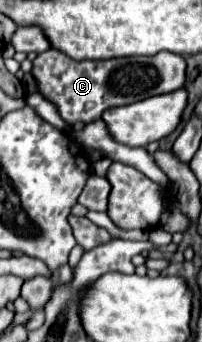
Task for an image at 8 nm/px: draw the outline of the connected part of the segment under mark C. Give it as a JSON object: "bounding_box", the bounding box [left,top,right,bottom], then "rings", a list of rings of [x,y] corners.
{"bounding_box":[32,49,186,125],"rings":[[[48,49],[34,59],[32,75],[38,81],[40,93],[58,105],[60,115],[64,117],[66,123],[74,125],[76,121],[92,123],[100,119],[106,109],[130,105],[130,103],[136,103],[136,101],[142,101],[154,95],[172,93],[180,89],[186,81],[186,61],[184,57],[176,53],[158,53],[156,57],[122,57],[116,61],[72,61],[68,55],[60,53],[60,49]]]}

